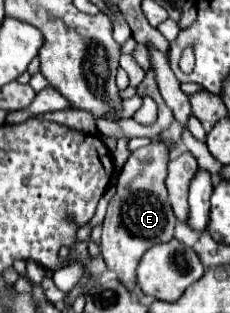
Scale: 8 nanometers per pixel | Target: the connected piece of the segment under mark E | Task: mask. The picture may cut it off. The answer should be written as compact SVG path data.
M152 142L128 158L128 162L122 168L122 174L118 178L118 190L116 196L110 200L108 214L104 218L104 232L102 232L102 256L110 270L114 270L122 284L128 290L134 290L136 280L136 266L140 262L140 256L154 244L168 242L174 236L174 224L176 216L168 204L166 198L166 164L168 154L174 146Z

